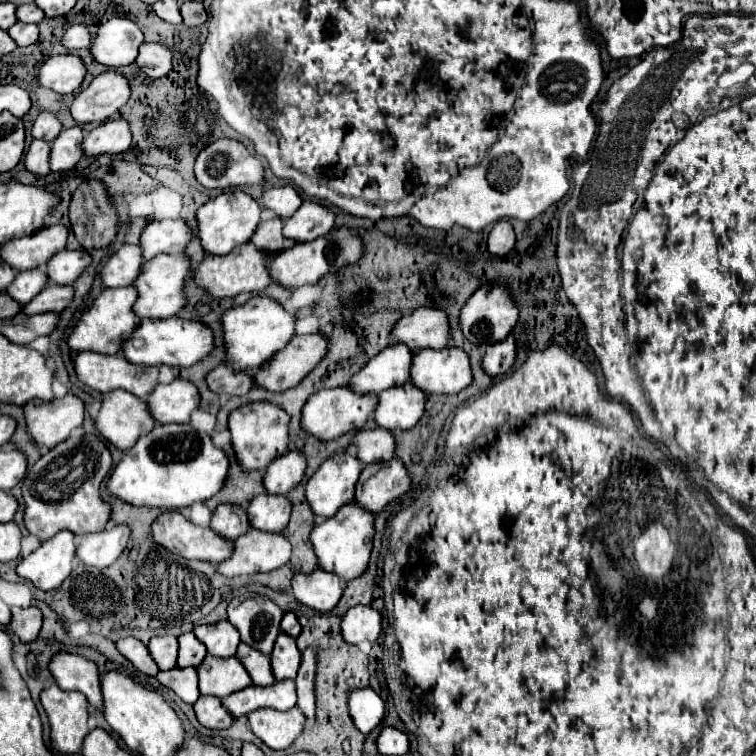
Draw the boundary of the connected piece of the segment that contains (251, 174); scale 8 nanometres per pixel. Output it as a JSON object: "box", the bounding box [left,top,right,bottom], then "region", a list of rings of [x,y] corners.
{"box":[195,139,263,189],"region":[[[219,139],[207,145],[197,161],[195,161],[195,179],[205,189],[231,189],[231,187],[243,187],[243,185],[257,185],[263,181],[263,165],[261,161],[251,155],[239,141],[235,139]]]}

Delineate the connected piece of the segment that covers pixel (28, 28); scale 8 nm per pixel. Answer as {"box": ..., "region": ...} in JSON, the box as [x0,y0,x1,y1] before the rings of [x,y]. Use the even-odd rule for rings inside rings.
{"box":[7,23,39,47],"region":[[[15,23],[13,27],[7,29],[7,33],[17,43],[17,47],[33,45],[39,39],[39,27],[37,25],[29,25],[29,23]]]}

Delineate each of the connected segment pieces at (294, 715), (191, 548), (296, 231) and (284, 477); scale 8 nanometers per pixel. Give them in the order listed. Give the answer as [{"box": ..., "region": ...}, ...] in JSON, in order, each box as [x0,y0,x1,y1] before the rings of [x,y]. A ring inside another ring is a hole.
[{"box":[247,707,305,749],"region":[[[293,707],[289,711],[261,709],[247,715],[251,731],[271,749],[287,749],[303,731],[305,715]]]},{"box":[151,511,233,563],"region":[[[165,511],[153,521],[151,539],[153,539],[155,545],[163,547],[167,553],[179,555],[183,559],[199,559],[199,561],[209,561],[209,563],[221,563],[233,553],[233,543],[231,541],[219,537],[209,527],[193,525],[189,519],[185,519],[177,511]]]},{"box":[283,201,335,243],"region":[[[303,201],[295,215],[289,217],[287,223],[283,223],[283,233],[295,243],[305,243],[317,237],[325,237],[331,231],[333,223],[335,215],[331,209],[315,201]]]},{"box":[263,451,305,495],"region":[[[287,451],[277,457],[263,475],[263,487],[269,495],[287,495],[305,473],[305,455],[301,451]]]}]

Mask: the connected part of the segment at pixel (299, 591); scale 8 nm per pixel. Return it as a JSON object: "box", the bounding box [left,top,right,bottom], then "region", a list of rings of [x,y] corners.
{"box":[291,569,343,613],"region":[[[315,569],[313,573],[297,573],[291,579],[291,591],[299,603],[315,611],[327,613],[341,599],[343,581],[337,575]]]}

